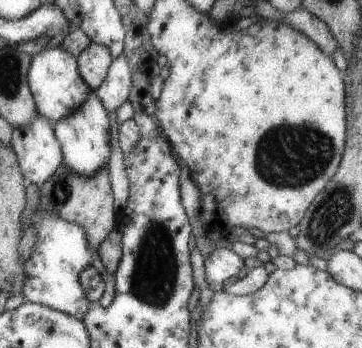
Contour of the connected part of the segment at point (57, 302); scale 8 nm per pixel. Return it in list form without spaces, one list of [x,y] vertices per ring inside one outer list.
[[[36,209],[35,213],[32,222],[36,222],[38,235],[29,258],[23,262],[21,294],[25,301],[51,307],[81,320],[88,311],[88,300],[80,289],[78,274],[87,265],[92,265],[104,281],[104,290],[98,303],[103,308],[110,305],[115,296],[115,277],[106,271],[97,253],[89,249],[83,229],[47,212],[38,213]]]

